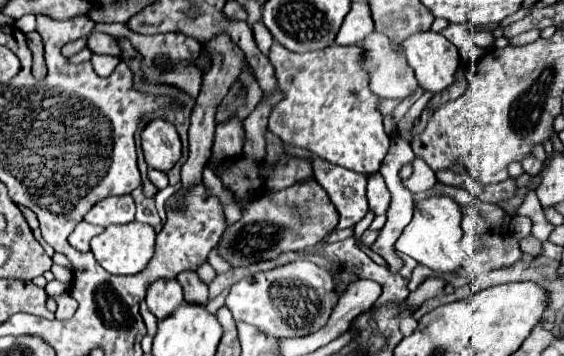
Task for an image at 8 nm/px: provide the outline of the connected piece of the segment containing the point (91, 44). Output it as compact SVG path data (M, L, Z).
M92 32L88 38L88 48L96 54L112 54L112 56L122 54L118 40L110 34L104 34L104 32Z

